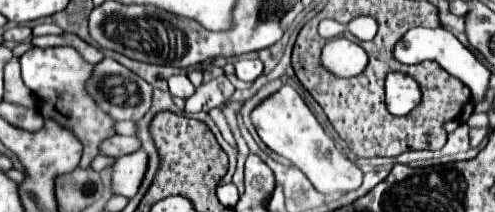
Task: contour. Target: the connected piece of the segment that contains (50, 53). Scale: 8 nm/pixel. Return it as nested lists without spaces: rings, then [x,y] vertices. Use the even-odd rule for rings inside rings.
[[[56,46],[56,48],[30,48],[20,56],[22,80],[38,98],[38,110],[42,118],[52,118],[56,124],[68,128],[84,146],[80,168],[90,168],[92,160],[100,154],[100,144],[114,136],[114,118],[106,114],[94,98],[86,92],[86,82],[92,76],[94,64],[88,64],[76,48]]]

